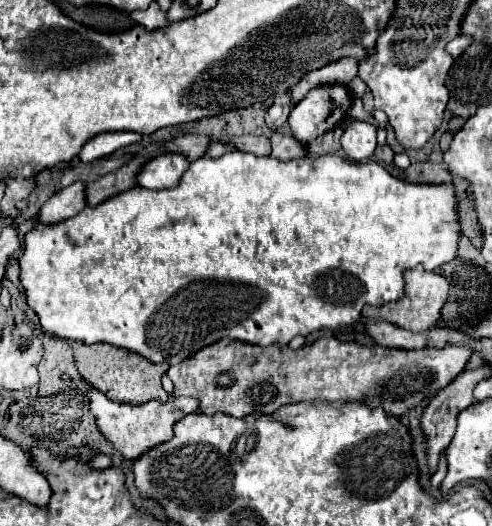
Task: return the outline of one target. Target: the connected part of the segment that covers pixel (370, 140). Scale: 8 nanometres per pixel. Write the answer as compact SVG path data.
M352 121L344 127L342 149L352 161L366 161L376 149L376 127L366 121Z

